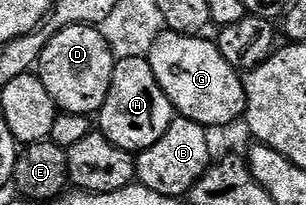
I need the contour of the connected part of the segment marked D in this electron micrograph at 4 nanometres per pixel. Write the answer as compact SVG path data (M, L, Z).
M70 25L57 30L38 57L36 76L44 83L48 95L63 114L97 114L110 90L116 53L98 27Z

